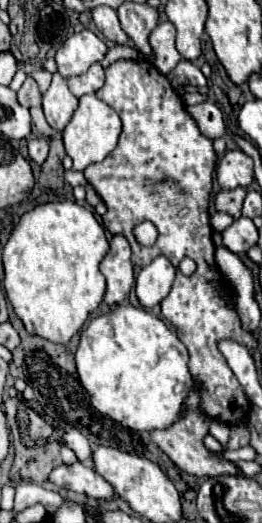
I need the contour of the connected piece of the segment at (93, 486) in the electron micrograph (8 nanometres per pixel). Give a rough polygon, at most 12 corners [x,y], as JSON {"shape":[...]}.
{"shape":[[76,461],[50,473],[56,487],[98,501],[116,493],[94,469]]}

